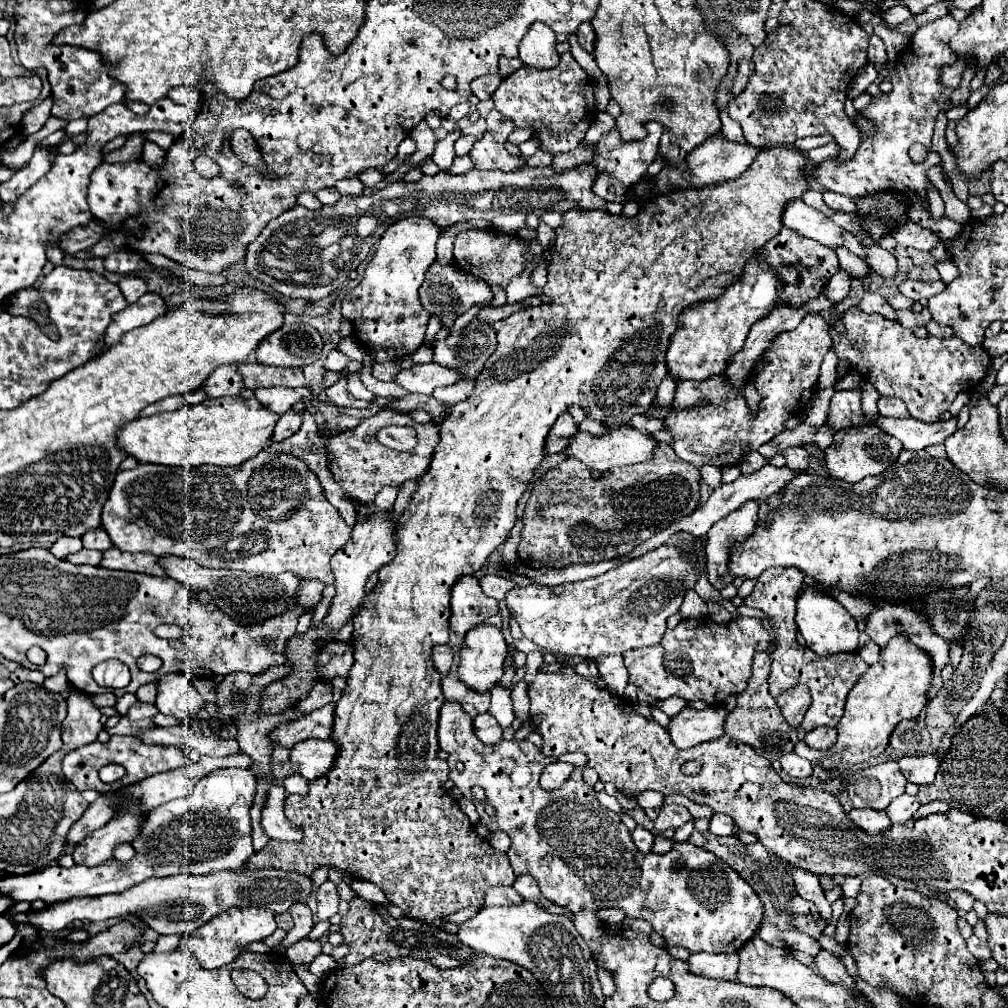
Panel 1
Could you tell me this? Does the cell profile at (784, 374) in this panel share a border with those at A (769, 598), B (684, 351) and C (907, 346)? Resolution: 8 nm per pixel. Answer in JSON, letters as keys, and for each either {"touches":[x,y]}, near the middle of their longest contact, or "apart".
{"A":"apart","B":{"touches":[700,382]},"C":{"touches":[830,336]}}

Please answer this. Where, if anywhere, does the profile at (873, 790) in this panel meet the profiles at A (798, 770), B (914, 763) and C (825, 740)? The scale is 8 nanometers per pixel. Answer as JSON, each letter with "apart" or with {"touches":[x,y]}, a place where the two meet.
{"A":"apart","B":{"touches":[901,771]},"C":"apart"}

